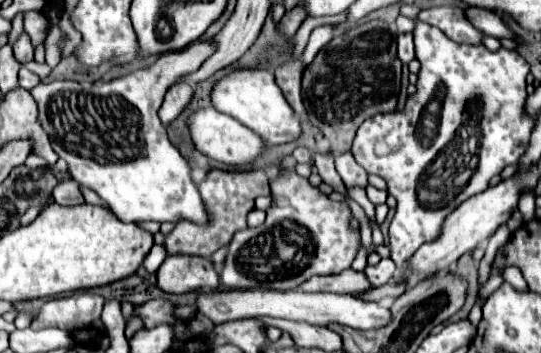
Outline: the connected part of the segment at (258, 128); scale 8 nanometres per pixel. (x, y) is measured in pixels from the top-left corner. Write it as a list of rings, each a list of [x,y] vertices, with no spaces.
[[[241,67],[233,69],[229,75],[219,79],[211,87],[211,103],[217,111],[235,117],[239,123],[255,131],[265,143],[279,145],[287,141],[295,141],[301,135],[301,123],[291,109],[291,105],[285,101],[281,89],[275,83],[275,77],[271,71],[261,67]]]

